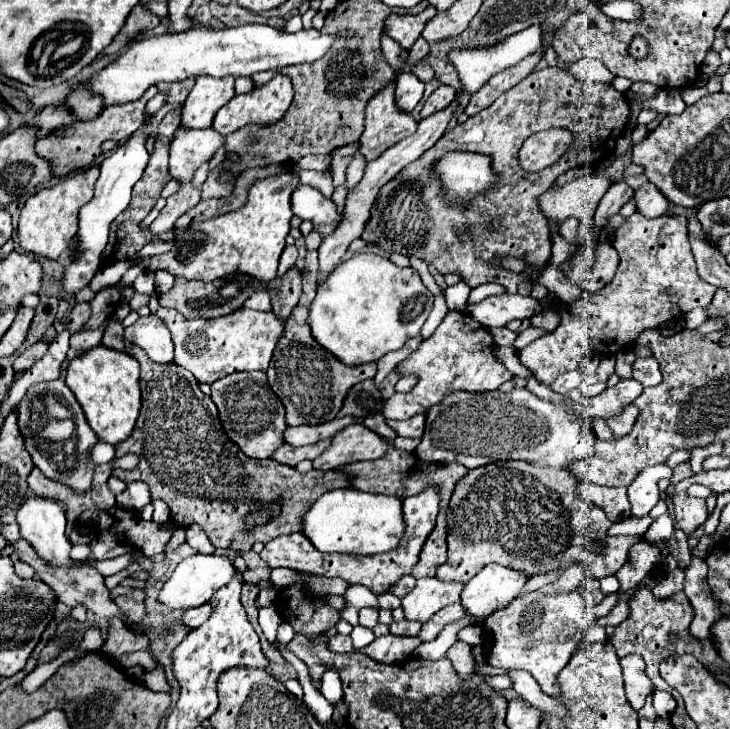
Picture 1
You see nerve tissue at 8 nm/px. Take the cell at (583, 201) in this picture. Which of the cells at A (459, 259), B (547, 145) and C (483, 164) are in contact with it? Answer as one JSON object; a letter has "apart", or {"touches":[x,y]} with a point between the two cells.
{"A":{"touches":[538,197]},"B":"apart","C":"apart"}

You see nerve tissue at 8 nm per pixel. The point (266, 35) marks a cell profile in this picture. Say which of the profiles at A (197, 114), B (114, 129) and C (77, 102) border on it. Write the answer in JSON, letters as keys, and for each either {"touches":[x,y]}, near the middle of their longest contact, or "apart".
{"A":{"touches":[215,77]},"B":{"touches":[130,101]},"C":{"touches":[94,94]}}

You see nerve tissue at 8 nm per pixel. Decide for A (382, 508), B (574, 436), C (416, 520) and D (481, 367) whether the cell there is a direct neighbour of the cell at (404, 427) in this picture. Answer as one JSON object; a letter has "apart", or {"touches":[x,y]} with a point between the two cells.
{"A":"apart","B":{"touches":[424,426]},"C":"apart","D":{"touches":[407,418]}}

